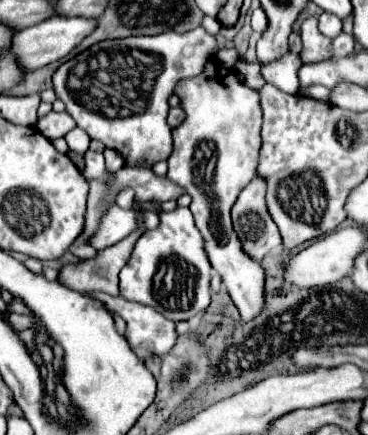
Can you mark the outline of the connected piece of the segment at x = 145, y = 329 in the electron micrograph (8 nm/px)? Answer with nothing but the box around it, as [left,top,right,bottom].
[89,293,177,359]

